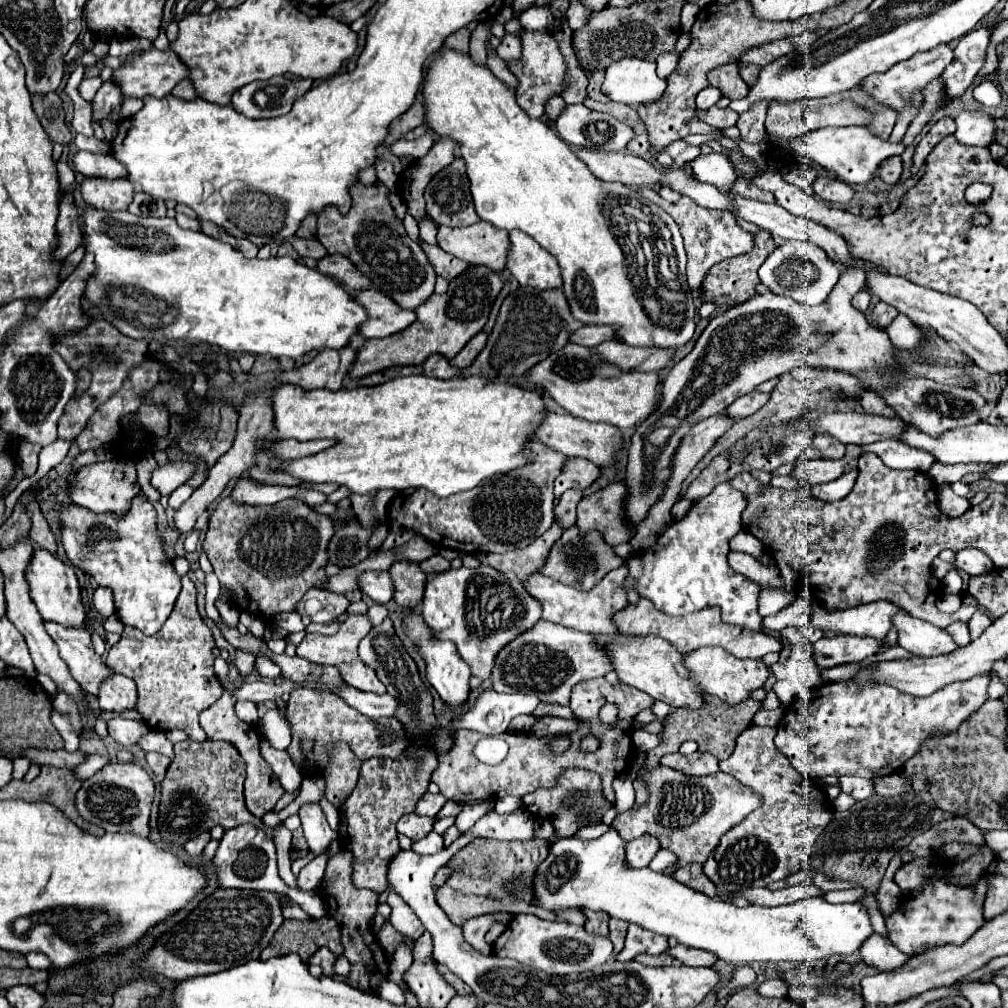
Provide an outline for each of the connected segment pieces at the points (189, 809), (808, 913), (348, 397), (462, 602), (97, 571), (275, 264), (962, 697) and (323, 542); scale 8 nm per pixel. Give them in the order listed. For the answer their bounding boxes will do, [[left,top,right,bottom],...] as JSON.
[[157,740,273,848],[535,828,873,964],[269,376,545,498],[421,566,541,680],[55,496,181,634],[81,206,367,360],[775,668,987,780],[203,496,335,618]]

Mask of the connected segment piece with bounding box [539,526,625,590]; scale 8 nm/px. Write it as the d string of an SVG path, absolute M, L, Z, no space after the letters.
M571 526L571 530L565 530L563 536L555 542L555 546L551 546L547 562L545 566L541 566L539 572L575 590L591 590L599 584L599 580L603 580L609 570L619 568L623 562L625 560L613 552L613 546L603 542L603 536L597 530L587 530L585 534L581 534L577 526Z

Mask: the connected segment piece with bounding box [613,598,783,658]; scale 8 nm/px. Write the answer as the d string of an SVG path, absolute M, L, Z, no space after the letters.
M639 598L637 604L629 602L627 608L619 610L619 614L615 614L613 622L621 634L637 634L637 636L655 634L655 636L669 640L675 646L675 650L681 650L683 654L687 654L695 648L701 648L701 646L721 646L737 658L763 658L765 654L779 652L783 648L781 640L775 638L773 634L749 632L749 630L741 630L741 628L721 622L719 608L715 608L715 606L703 608L699 612L693 612L687 616L667 616L667 614L655 610L655 606L651 602L647 602L647 598Z

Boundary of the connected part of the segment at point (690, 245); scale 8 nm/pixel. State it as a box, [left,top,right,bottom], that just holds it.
[637,186,753,292]

